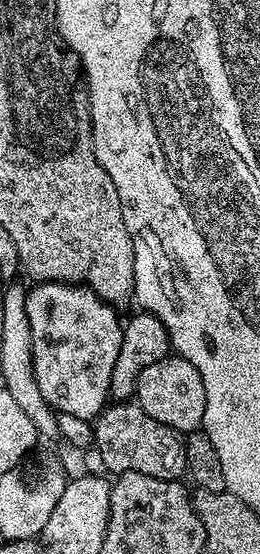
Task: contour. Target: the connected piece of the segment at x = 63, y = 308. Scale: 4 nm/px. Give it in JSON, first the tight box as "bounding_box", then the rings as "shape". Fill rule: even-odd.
{"bounding_box":[26,282,123,419],"shape":[[[39,282],[29,287],[26,296],[28,320],[32,330],[32,356],[35,362],[35,374],[38,377],[40,392],[44,400],[58,414],[97,419],[110,398],[112,368],[116,365],[116,356],[120,356],[123,319],[111,303],[90,291],[85,284],[68,282]]]}

